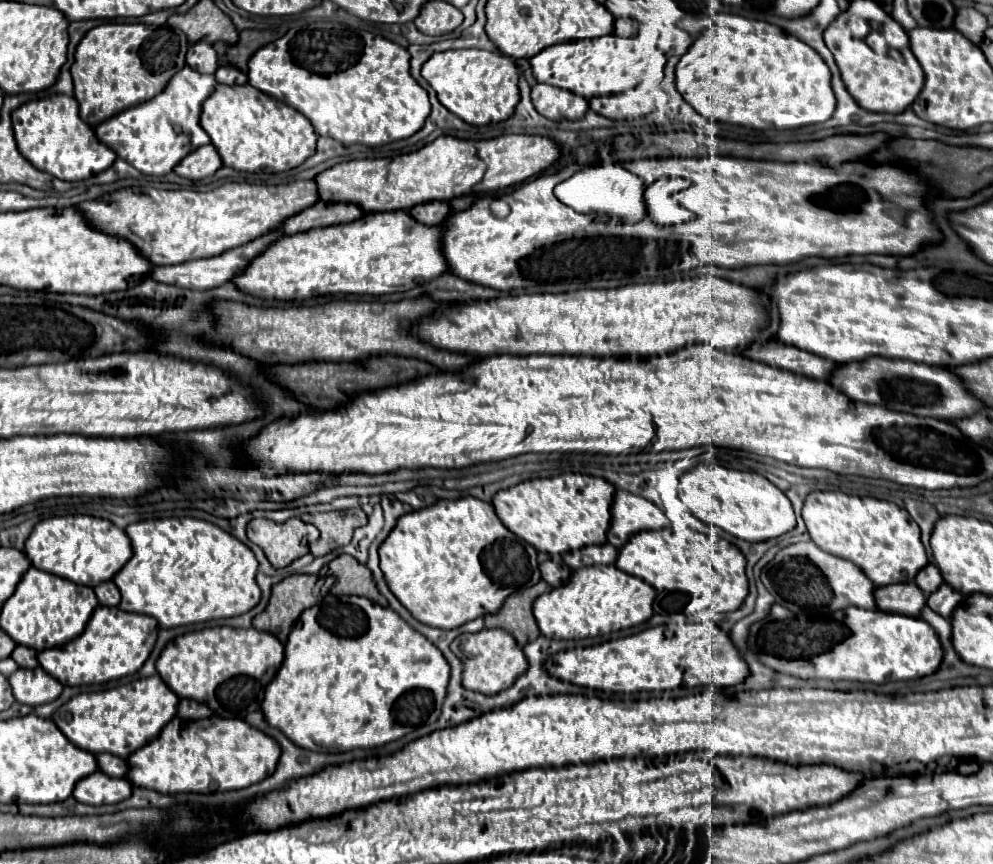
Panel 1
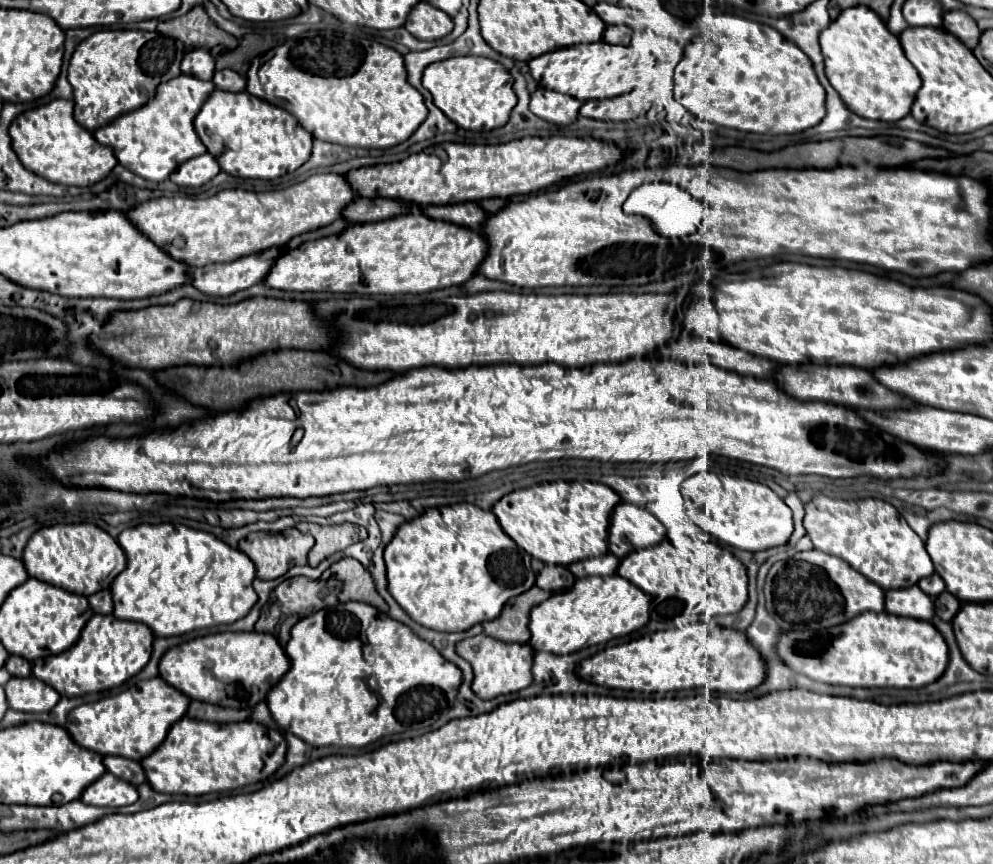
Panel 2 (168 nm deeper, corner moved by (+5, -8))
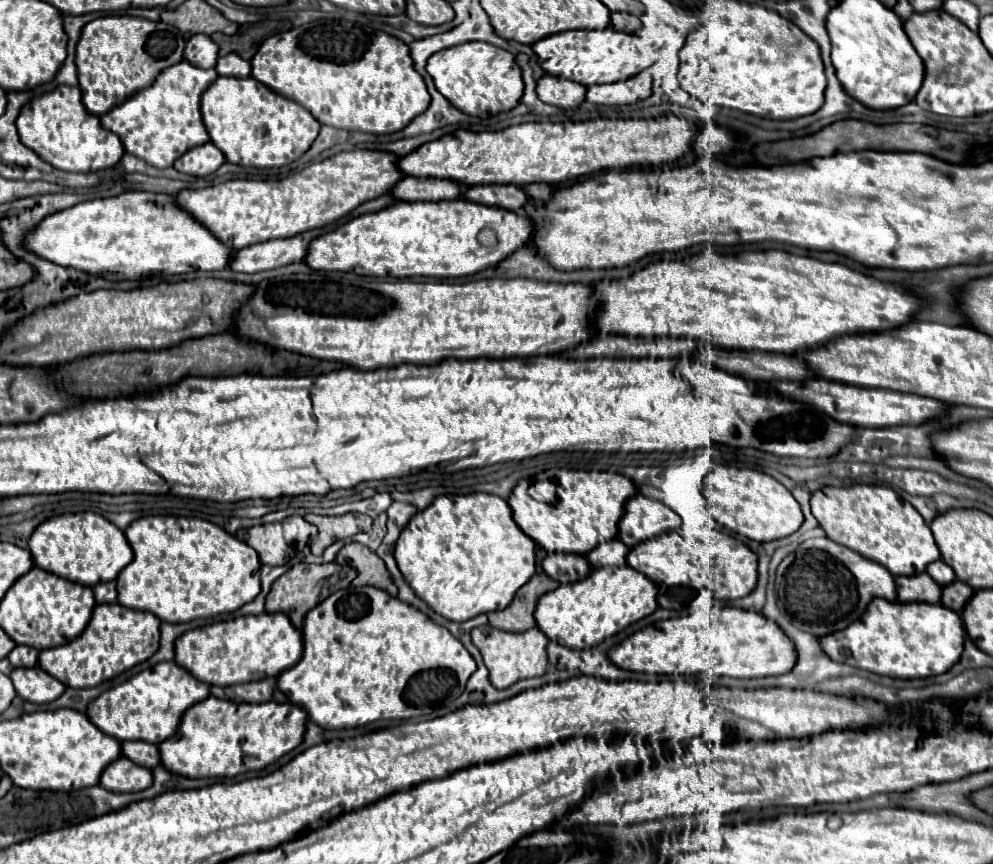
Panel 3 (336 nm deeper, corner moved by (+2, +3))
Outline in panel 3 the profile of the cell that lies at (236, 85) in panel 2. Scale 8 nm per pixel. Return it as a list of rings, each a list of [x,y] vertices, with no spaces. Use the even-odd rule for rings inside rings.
[[[228,53],[218,59],[216,71],[226,77],[250,77],[250,61],[244,61],[238,53]]]

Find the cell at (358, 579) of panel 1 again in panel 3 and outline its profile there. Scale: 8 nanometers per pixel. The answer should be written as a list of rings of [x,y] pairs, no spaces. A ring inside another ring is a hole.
[[[348,543],[340,549],[340,553],[352,563],[352,567],[356,567],[358,571],[358,577],[352,581],[354,587],[358,585],[374,585],[378,589],[384,589],[388,591],[392,597],[398,593],[384,561],[374,553],[370,551],[366,545],[362,543]]]

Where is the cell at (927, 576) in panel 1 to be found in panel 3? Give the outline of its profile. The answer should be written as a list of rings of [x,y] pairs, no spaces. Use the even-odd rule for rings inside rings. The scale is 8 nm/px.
[[[942,559],[934,561],[932,565],[928,565],[928,573],[932,575],[934,581],[940,581],[940,585],[948,585],[948,583],[952,583],[956,579],[952,567],[946,565]]]

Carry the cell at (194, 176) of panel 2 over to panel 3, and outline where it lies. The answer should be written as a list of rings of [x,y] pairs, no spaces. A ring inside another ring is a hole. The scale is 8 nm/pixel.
[[[208,141],[204,145],[198,145],[198,147],[186,151],[174,163],[174,169],[188,173],[188,175],[194,175],[194,177],[204,177],[204,175],[214,173],[224,161],[226,161],[224,153],[214,143]]]

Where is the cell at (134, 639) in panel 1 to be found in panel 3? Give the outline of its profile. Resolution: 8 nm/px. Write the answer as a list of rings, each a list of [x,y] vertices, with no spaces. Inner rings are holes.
[[[118,603],[97,604],[92,619],[82,631],[82,635],[78,635],[74,641],[66,645],[40,651],[38,663],[46,673],[56,677],[64,685],[74,689],[88,689],[111,680],[112,677],[152,657],[158,651],[158,641],[160,619],[156,615],[124,609]]]

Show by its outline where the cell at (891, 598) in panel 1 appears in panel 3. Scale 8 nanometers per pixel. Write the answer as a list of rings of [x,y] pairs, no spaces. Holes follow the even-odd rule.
[[[918,573],[910,577],[896,577],[898,601],[924,601],[924,603],[940,603],[942,585],[938,585],[928,573]]]

